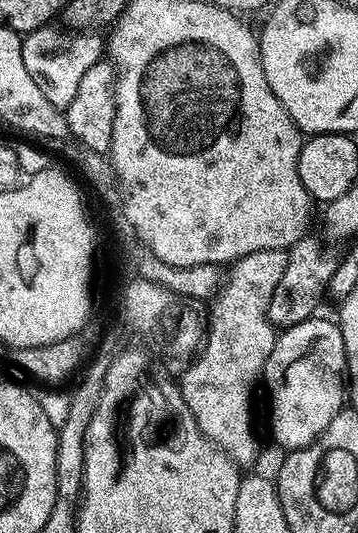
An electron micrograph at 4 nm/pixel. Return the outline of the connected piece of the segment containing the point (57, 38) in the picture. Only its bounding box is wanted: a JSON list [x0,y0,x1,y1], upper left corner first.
[21,26,103,110]

